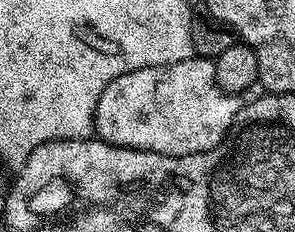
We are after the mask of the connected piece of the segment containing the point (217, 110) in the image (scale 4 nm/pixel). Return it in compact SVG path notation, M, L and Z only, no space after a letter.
M192 56L185 62L169 66L142 68L129 74L121 74L101 94L95 111L95 129L98 139L105 144L122 148L137 148L140 152L156 152L166 156L184 156L198 152L211 152L231 131L237 114L245 103L242 95L222 92L215 82L214 59Z

